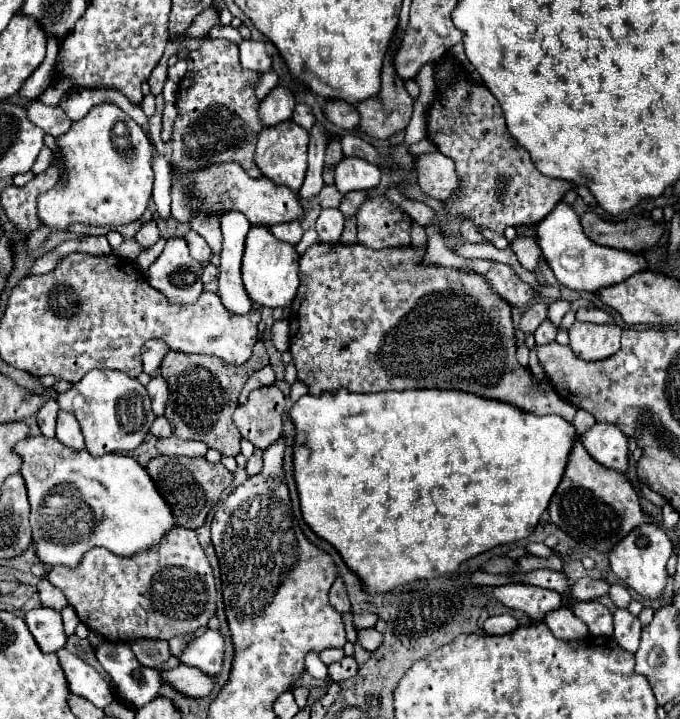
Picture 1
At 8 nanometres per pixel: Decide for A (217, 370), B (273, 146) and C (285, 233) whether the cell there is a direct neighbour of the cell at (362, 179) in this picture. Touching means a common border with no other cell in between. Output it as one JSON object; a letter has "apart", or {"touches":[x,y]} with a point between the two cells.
{"A":"apart","B":"apart","C":"apart"}

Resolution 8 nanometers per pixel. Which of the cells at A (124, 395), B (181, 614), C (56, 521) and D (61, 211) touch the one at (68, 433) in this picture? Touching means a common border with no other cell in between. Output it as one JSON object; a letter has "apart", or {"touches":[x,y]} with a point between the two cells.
{"A":{"touches":[78,423]},"B":"apart","C":{"touches":[68,447]},"D":"apart"}

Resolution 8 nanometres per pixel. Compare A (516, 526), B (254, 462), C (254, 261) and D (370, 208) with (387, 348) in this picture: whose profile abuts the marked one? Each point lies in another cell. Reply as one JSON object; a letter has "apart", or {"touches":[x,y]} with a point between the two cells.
{"A":{"touches":[517,406]},"B":"apart","C":{"touches":[299,281]},"D":{"touches":[383,247]}}

